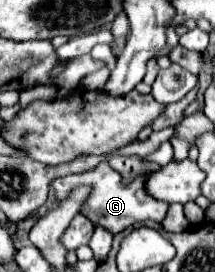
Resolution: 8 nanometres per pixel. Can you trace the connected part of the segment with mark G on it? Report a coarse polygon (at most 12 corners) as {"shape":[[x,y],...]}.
{"shape":[[108,162],[56,178],[58,200],[92,186],[80,212],[112,234],[138,222],[162,222],[168,204],[124,186]]}

